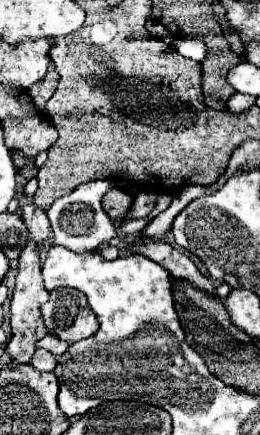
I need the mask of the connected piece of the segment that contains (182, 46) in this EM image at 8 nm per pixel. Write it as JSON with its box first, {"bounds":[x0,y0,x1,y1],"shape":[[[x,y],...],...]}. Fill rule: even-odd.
{"bounds":[173,38,206,63],"shape":[[[175,38],[173,46],[181,56],[191,58],[195,62],[201,63],[206,56],[205,44],[199,42],[199,40],[193,40],[193,38]]]}

